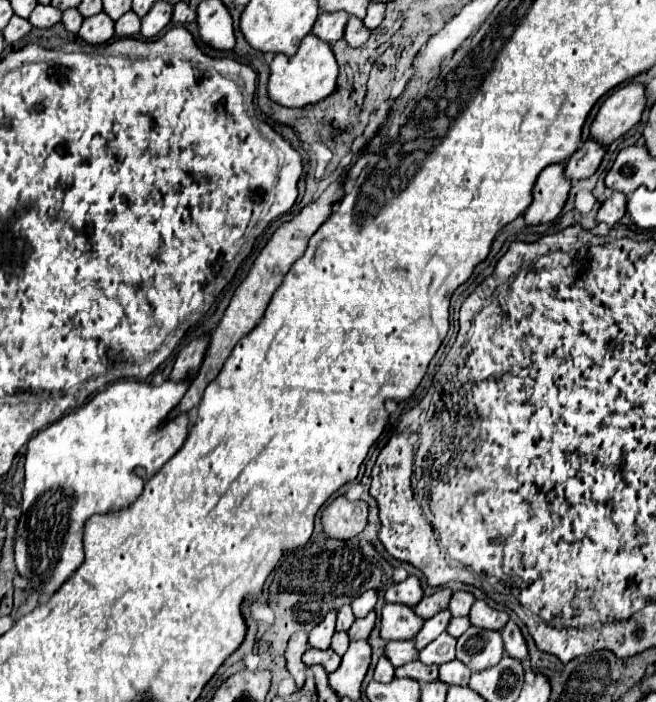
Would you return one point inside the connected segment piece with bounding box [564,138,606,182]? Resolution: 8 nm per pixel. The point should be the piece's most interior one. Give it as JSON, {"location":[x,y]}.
{"location":[584,162]}

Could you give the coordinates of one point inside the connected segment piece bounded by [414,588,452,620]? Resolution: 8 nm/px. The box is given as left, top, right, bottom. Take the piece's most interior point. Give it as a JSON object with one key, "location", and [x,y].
{"location":[433,604]}

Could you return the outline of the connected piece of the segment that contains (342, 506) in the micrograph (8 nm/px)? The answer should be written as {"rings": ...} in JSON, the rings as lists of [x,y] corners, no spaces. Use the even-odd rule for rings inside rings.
{"rings":[[[338,496],[322,512],[322,528],[328,538],[350,540],[364,530],[366,518],[368,518],[366,502],[362,500],[348,502],[346,496]]]}

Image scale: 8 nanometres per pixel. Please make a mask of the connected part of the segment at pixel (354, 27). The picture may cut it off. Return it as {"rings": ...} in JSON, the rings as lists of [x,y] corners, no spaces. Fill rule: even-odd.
{"rings":[[[350,18],[344,30],[344,40],[348,42],[348,46],[358,48],[362,46],[370,36],[370,30],[364,30],[364,24],[358,18]]]}

